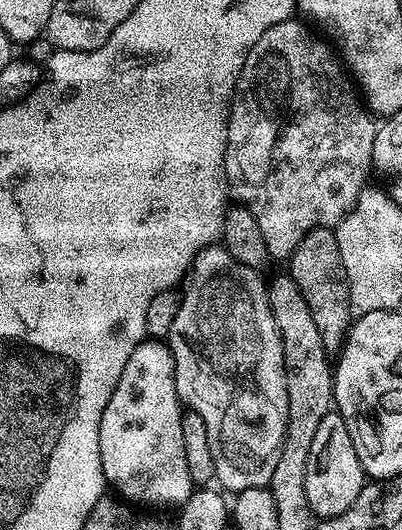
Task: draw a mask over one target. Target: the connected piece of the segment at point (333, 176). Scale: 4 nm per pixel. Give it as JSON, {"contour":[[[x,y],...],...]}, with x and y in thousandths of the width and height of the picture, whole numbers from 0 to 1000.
{"contour":[[[734,32],[699,40],[699,47],[679,47],[679,55],[659,55],[649,77],[639,77],[639,85],[629,85],[629,92],[600,130],[595,151],[585,162],[585,179],[575,185],[575,219],[565,223],[565,287],[555,298],[565,349],[572,366],[582,374],[587,368],[595,374],[587,377],[602,389],[614,391],[619,402],[629,402],[629,409],[639,409],[639,426],[649,430],[649,447],[659,447],[664,477],[677,491],[721,491],[726,477],[734,475],[749,455],[749,447],[759,447],[759,440],[769,440],[791,428],[826,432],[841,428],[853,411],[878,394],[878,387],[896,364],[903,362],[903,355],[915,351],[913,328],[928,323],[923,291],[928,289],[928,258],[938,238],[935,226],[913,208],[900,185],[888,177],[876,151],[858,140],[836,98],[821,87],[813,91],[781,62],[786,64],[761,42]]]}

